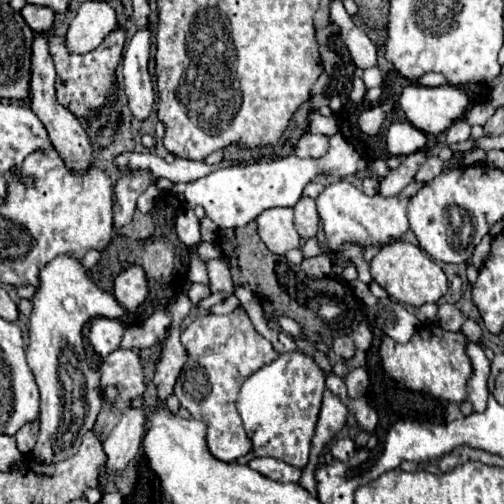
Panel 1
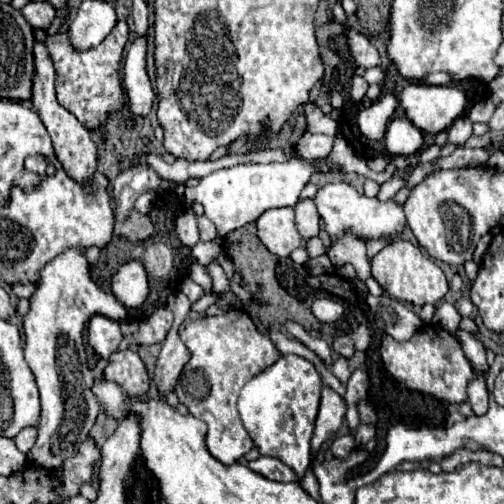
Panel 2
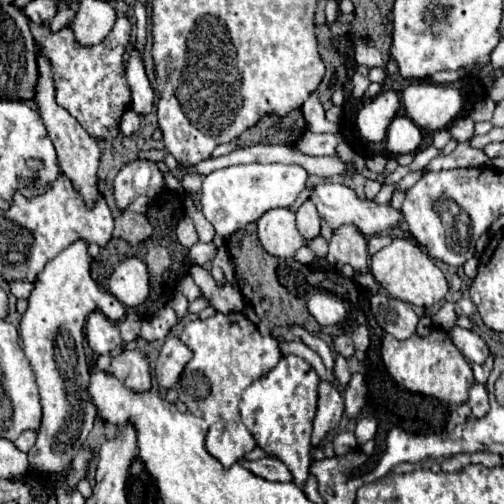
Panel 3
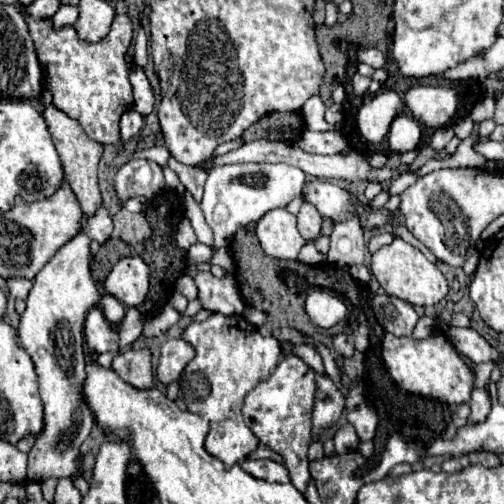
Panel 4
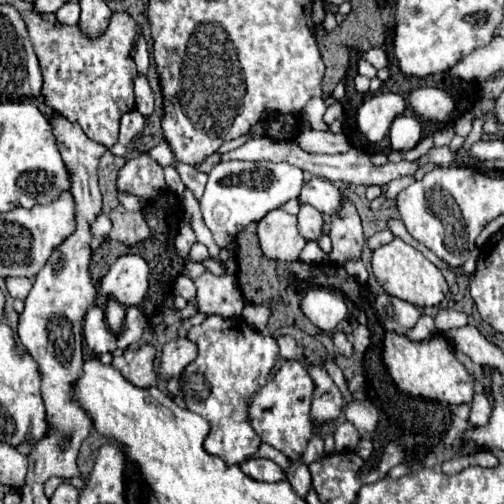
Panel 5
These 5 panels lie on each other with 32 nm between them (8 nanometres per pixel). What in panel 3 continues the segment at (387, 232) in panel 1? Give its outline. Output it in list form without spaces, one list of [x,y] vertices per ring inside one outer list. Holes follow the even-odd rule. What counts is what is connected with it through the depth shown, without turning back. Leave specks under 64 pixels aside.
[[[324,182],[324,184],[316,184],[312,186],[312,194],[310,194],[310,200],[314,202],[314,206],[318,208],[318,212],[322,214],[324,220],[328,220],[330,228],[338,228],[342,224],[356,224],[358,230],[362,234],[378,234],[378,232],[384,232],[384,230],[392,230],[398,226],[402,214],[400,210],[394,210],[390,208],[390,204],[374,204],[372,200],[360,200],[354,190],[346,188],[344,184],[334,184],[334,182]]]

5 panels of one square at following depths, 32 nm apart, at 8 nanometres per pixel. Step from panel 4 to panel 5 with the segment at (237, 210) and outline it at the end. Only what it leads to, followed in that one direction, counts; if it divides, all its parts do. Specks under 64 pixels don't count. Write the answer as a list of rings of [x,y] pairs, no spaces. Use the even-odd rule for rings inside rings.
[[[228,160],[214,166],[208,174],[208,182],[204,194],[200,198],[200,210],[206,226],[210,228],[216,244],[222,248],[236,238],[248,224],[258,222],[270,210],[280,208],[288,200],[296,198],[302,190],[304,174],[300,168],[284,162],[244,162],[244,160]]]

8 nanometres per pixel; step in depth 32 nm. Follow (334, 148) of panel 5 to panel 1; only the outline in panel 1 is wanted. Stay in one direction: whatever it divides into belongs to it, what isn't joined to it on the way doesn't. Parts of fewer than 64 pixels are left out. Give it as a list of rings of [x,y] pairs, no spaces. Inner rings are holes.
[[[306,132],[298,140],[298,152],[294,152],[294,154],[298,154],[300,158],[320,158],[328,152],[328,144],[330,144],[328,136]]]

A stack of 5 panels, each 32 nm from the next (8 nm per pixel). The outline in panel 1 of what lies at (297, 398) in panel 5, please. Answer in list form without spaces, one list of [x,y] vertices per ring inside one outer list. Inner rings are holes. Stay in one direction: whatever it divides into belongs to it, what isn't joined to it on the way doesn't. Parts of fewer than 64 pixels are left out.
[[[300,352],[280,354],[272,364],[254,372],[242,384],[236,406],[256,456],[276,456],[278,460],[304,470],[308,464],[310,442],[314,436],[324,388],[322,368]]]

